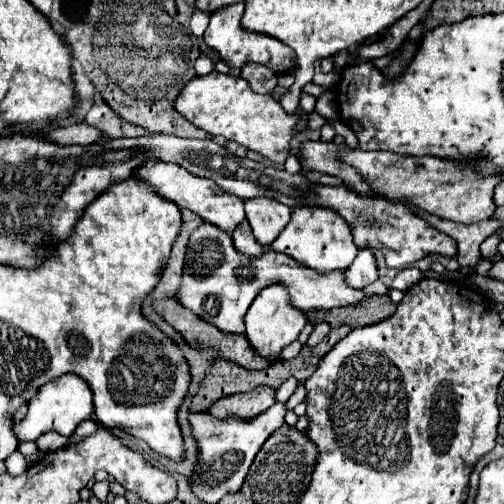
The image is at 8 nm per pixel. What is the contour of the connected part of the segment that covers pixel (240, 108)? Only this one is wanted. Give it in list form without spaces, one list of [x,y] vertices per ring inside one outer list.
[[[214,71],[204,77],[196,77],[180,91],[176,107],[188,121],[206,133],[236,141],[280,165],[284,165],[290,153],[290,141],[298,135],[296,127],[300,123],[300,115],[286,113],[270,95],[254,93],[250,83],[240,75],[224,75]]]

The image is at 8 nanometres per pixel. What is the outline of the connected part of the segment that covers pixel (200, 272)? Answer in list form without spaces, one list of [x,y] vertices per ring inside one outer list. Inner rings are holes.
[[[204,223],[192,233],[188,241],[184,283],[180,287],[178,301],[224,333],[244,333],[244,317],[250,303],[264,287],[272,283],[284,283],[290,289],[292,303],[304,311],[308,309],[330,311],[334,307],[356,305],[366,297],[386,295],[389,292],[389,288],[382,281],[376,281],[364,289],[352,289],[344,279],[344,271],[318,273],[310,267],[296,263],[292,257],[270,249],[262,257],[240,253],[236,251],[232,237],[226,231],[222,231],[212,223]]]

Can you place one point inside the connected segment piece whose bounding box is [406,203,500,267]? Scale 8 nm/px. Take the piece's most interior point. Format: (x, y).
(468, 237)

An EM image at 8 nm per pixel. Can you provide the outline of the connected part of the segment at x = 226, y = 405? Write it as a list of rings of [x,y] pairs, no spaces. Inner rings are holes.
[[[262,385],[248,393],[228,395],[224,399],[212,403],[208,409],[212,415],[216,415],[220,419],[230,417],[230,413],[236,417],[242,417],[242,419],[250,419],[250,417],[256,417],[258,413],[266,411],[274,401],[276,401],[276,389],[270,385]]]

